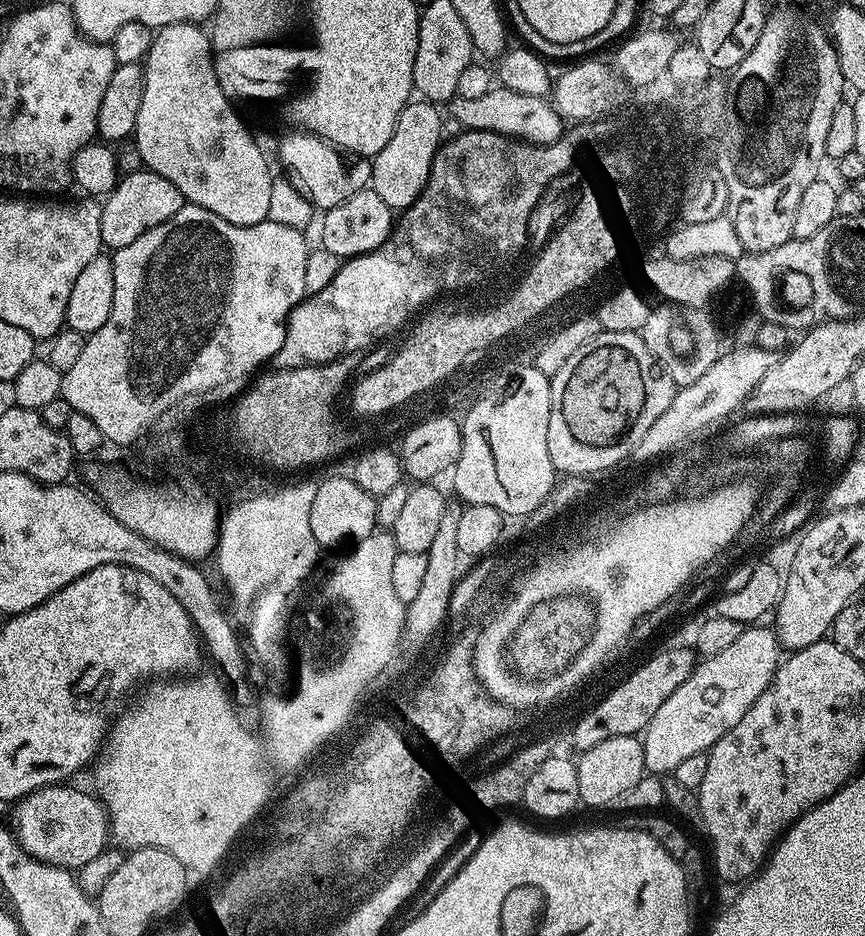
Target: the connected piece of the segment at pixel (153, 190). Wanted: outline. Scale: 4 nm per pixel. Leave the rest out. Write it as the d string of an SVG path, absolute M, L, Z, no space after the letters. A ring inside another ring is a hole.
M143 170L123 175L116 183L114 191L103 197L102 210L102 245L105 249L115 250L122 246L130 246L134 238L142 238L146 230L154 230L154 226L162 226L166 218L174 218L178 210L185 204L184 196L174 186L174 182L166 182L158 174Z

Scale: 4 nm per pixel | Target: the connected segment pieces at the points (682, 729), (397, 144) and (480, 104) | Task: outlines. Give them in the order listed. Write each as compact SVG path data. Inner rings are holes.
M745 627L742 634L722 654L701 659L695 670L658 706L658 714L642 733L644 741L644 767L649 773L675 773L678 762L699 752L708 752L742 719L746 710L758 702L766 686L774 678L782 659L779 636L771 627Z
M423 98L413 99L402 110L394 126L394 134L386 146L372 160L372 178L370 187L376 191L378 198L394 210L409 208L426 186L436 151L440 149L440 123L442 112L435 103Z
M493 86L482 98L455 95L446 104L447 115L453 116L464 130L490 129L503 136L515 136L533 144L549 144L565 132L566 124L559 112L543 96L527 96L503 86Z

